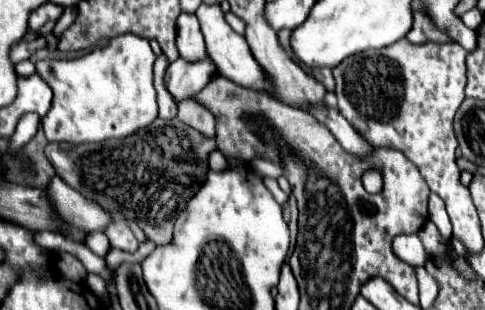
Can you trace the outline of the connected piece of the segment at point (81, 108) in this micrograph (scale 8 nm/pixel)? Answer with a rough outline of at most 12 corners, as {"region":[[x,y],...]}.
{"region":[[122,34],[38,60],[50,142],[126,138],[158,116],[156,54]]}

